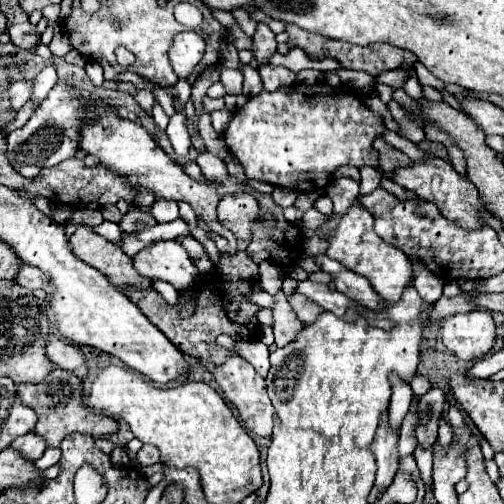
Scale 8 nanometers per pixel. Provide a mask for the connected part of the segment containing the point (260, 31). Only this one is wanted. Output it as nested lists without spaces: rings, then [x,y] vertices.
[[[257,22],[257,30],[255,30],[253,40],[255,40],[253,56],[259,60],[259,64],[267,64],[267,58],[277,50],[275,34],[271,32],[271,28],[265,22]]]

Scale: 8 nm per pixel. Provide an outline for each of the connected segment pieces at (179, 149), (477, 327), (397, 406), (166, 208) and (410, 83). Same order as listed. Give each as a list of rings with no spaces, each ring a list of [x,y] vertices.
[[[181,108],[177,114],[171,116],[171,122],[165,132],[173,144],[173,150],[177,154],[177,162],[183,162],[191,150],[191,136],[185,126],[185,108]]]
[[[469,310],[443,320],[443,344],[461,360],[473,360],[495,344],[495,322],[489,310]]]
[[[393,376],[391,380],[393,380],[393,396],[389,404],[389,424],[393,428],[401,428],[413,400],[413,392],[411,392],[411,386],[401,382],[399,378]]]
[[[157,200],[150,208],[150,212],[158,223],[167,223],[180,217],[179,208],[172,208],[172,202]]]
[[[414,75],[413,77],[409,78],[406,81],[403,89],[414,100],[419,100],[424,98],[422,93],[422,86],[416,75]]]

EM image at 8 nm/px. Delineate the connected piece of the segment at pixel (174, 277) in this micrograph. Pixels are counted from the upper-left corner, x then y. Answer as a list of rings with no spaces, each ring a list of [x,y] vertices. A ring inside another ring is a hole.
[[[159,242],[133,256],[133,266],[149,280],[165,280],[177,292],[197,286],[199,272],[179,242]]]

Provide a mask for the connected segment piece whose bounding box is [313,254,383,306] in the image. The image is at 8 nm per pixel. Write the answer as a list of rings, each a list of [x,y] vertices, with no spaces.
[[[317,254],[317,256],[313,256],[313,260],[323,272],[333,276],[333,282],[335,282],[337,290],[343,292],[345,296],[357,298],[357,302],[361,302],[363,306],[377,306],[377,302],[383,302],[379,298],[379,294],[371,290],[369,282],[361,274],[355,274],[353,270],[347,270],[341,262],[335,262],[335,260],[327,258],[325,254]]]

